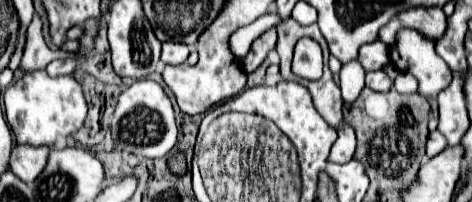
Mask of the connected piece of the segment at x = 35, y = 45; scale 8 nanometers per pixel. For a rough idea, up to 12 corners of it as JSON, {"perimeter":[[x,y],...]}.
{"perimeter":[[34,16],[28,26],[20,70],[34,72],[52,60],[72,58],[75,52],[50,50],[42,22]]}

